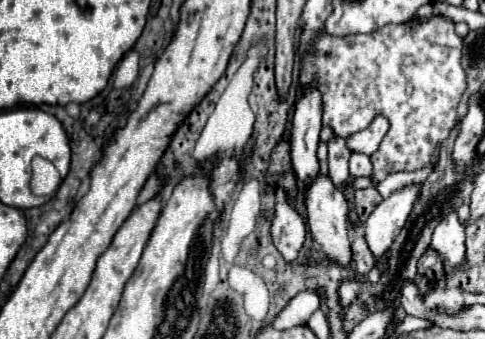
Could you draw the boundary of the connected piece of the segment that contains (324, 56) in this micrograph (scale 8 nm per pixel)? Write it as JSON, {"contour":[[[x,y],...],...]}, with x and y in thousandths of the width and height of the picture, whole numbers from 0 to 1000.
{"contour":[[[895,50],[878,68],[841,62],[829,74],[796,74],[759,103],[718,103],[685,109],[664,97],[656,139],[643,162],[623,168],[619,245],[631,251],[652,233],[656,260],[668,286],[668,339],[664,369],[685,375],[693,398],[709,410],[734,386],[755,381],[775,339],[792,339],[804,357],[804,381],[784,422],[784,440],[763,466],[769,513],[767,546],[792,534],[804,510],[849,507],[887,487],[895,445],[928,386],[940,375],[940,316],[961,263],[961,209],[953,198],[953,109],[940,103],[936,68],[911,50]]]}

